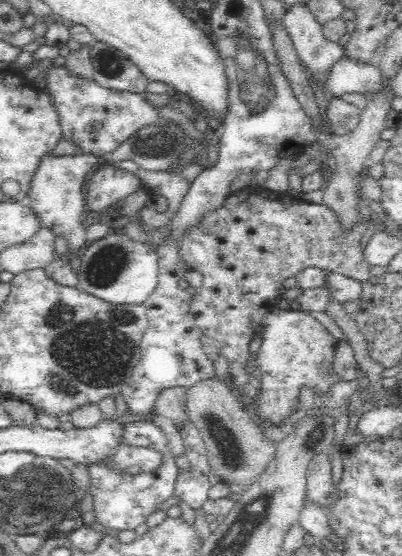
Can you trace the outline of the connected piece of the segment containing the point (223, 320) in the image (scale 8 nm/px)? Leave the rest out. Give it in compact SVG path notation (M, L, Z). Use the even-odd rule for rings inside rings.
M241 187L236 191L228 189L228 197L222 201L222 205L202 213L196 223L178 237L173 237L171 220L160 229L150 229L144 225L144 232L155 247L172 240L186 269L198 269L202 274L204 280L191 296L189 313L202 334L220 345L221 355L226 358L229 366L227 372L232 376L232 390L244 388L250 378L247 363L253 356L249 346L255 336L262 332L265 316L278 307L285 279L294 278L305 267L317 267L324 271L336 271L360 283L367 281L371 277L370 265L362 253L371 235L377 230L372 222L366 221L354 226L344 236L340 232L340 220L328 206L306 202L287 192L271 191L264 187Z

